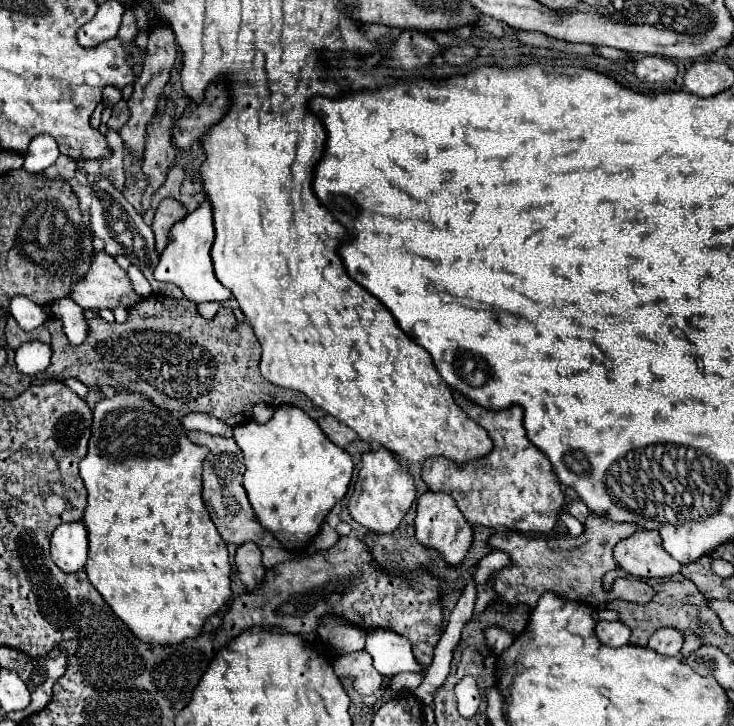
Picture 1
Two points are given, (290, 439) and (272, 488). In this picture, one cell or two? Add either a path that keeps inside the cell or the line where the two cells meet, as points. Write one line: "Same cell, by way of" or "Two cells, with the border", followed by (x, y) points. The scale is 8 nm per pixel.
Same cell, by way of (279, 464)

